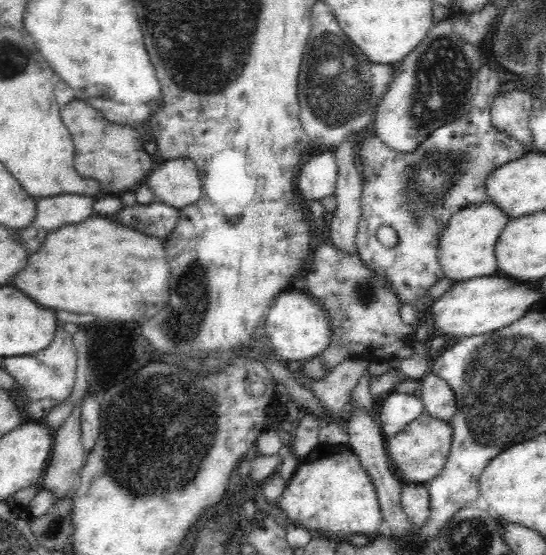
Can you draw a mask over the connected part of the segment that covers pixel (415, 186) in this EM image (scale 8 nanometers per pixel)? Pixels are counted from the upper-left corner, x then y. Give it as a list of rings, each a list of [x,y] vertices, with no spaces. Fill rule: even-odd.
[[[490,60],[483,62],[478,72],[478,92],[474,96],[474,106],[470,114],[458,117],[444,126],[432,131],[413,152],[392,149],[375,134],[371,128],[366,129],[358,142],[357,155],[362,163],[361,218],[356,233],[356,253],[364,267],[374,271],[378,277],[387,282],[387,286],[400,298],[400,306],[414,306],[420,299],[428,298],[430,288],[445,277],[444,269],[438,260],[438,245],[442,229],[446,228],[450,218],[460,209],[474,204],[488,202],[486,180],[500,166],[523,158],[526,148],[515,138],[494,126],[490,109],[498,91],[498,74],[490,68]],[[380,226],[390,226],[398,233],[398,244],[394,248],[386,248],[380,244],[376,231]]]

